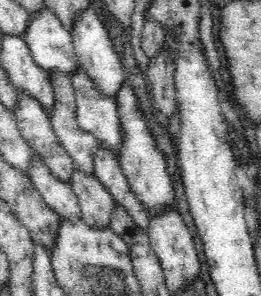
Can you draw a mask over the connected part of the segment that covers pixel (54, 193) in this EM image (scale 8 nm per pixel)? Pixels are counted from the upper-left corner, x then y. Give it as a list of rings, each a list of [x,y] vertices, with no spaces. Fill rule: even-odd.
[[[33,154],[31,171],[29,171],[29,177],[34,184],[37,191],[41,193],[43,200],[49,205],[49,208],[58,214],[61,219],[65,220],[79,220],[82,218],[82,212],[80,211],[80,204],[78,203],[77,195],[73,192],[70,183],[63,181],[59,178],[55,178],[51,169],[47,168],[47,165],[43,163],[43,159],[39,155]]]

